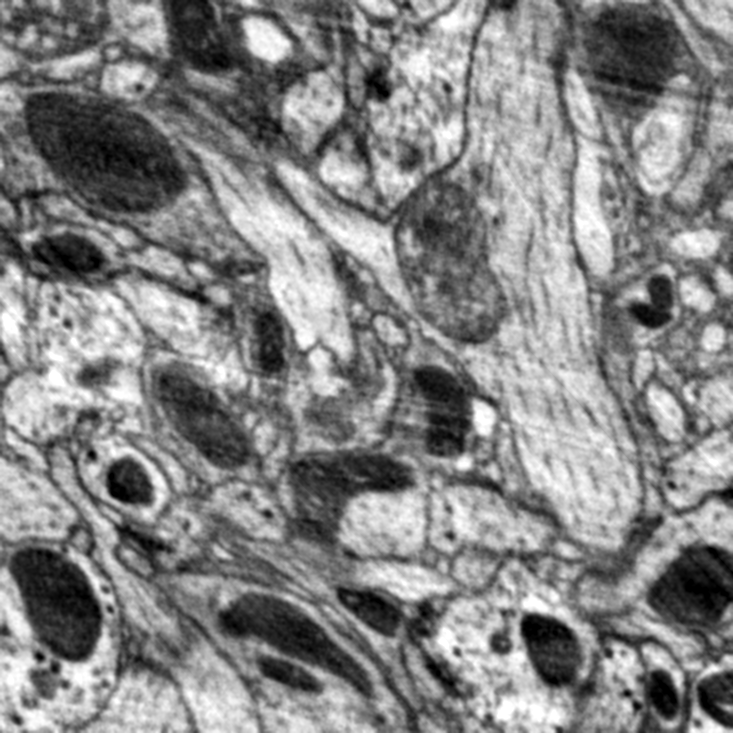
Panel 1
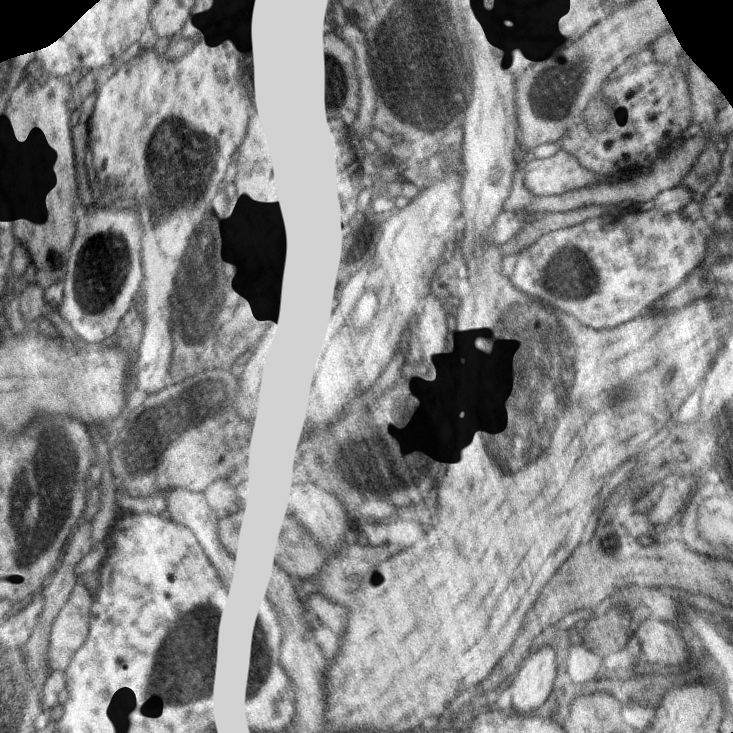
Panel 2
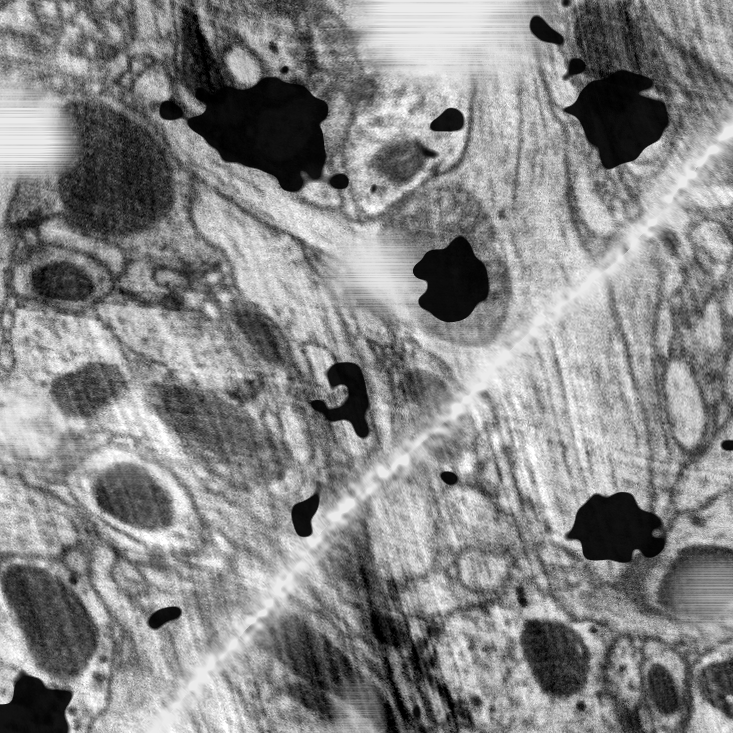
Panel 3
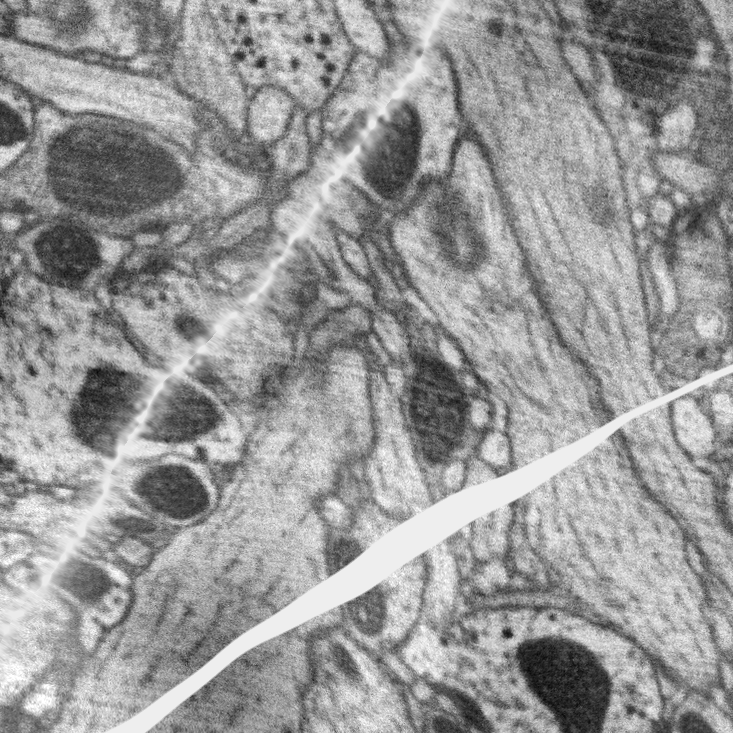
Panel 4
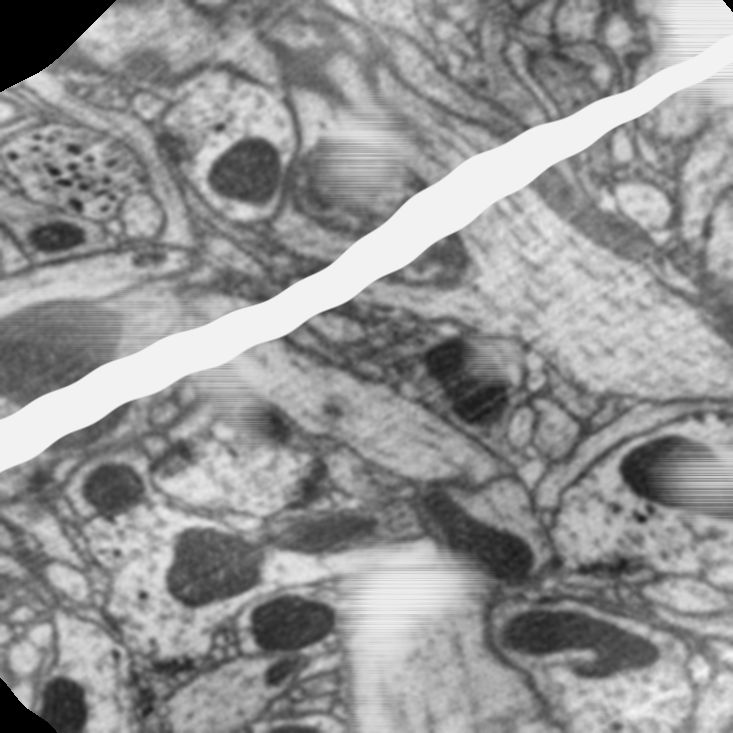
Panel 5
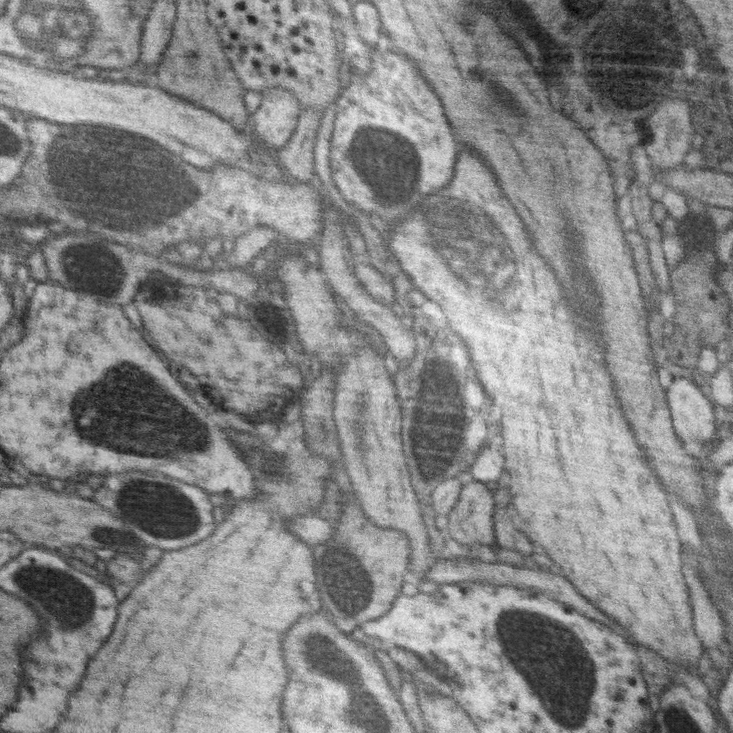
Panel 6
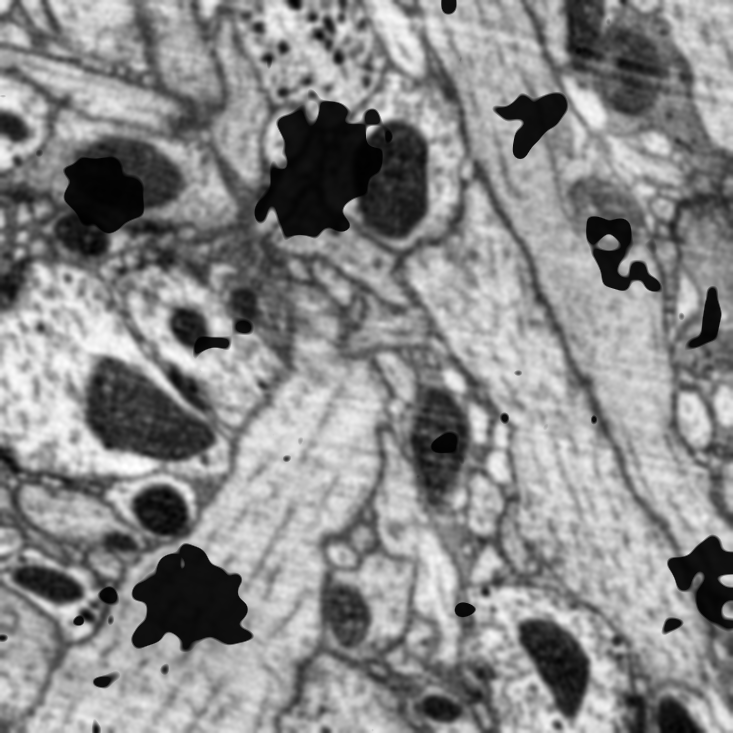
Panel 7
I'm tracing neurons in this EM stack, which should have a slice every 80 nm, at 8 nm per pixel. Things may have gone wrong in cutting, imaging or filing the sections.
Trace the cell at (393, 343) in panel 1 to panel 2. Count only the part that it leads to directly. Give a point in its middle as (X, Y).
(432, 331)

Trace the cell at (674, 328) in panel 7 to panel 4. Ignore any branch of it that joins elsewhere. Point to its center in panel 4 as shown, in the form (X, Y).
(661, 271)

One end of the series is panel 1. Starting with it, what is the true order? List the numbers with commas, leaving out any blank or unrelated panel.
1, 3, 2, 5, 6, 4, 7

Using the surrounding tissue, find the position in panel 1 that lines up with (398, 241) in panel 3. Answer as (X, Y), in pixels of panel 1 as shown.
(410, 241)

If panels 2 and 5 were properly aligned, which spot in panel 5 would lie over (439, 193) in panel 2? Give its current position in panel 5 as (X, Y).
(178, 304)

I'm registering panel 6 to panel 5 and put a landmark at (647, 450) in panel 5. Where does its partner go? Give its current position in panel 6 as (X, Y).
(541, 621)

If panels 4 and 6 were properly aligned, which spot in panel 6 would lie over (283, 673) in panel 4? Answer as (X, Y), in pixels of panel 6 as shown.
(265, 680)

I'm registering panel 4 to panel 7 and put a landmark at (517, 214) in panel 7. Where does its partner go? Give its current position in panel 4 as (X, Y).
(512, 202)

